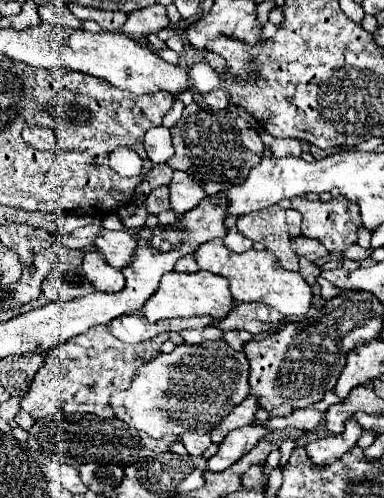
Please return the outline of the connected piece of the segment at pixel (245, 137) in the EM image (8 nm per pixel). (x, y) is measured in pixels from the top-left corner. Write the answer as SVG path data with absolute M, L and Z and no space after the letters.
M245 129L245 131L241 131L241 141L243 141L243 145L249 149L249 151L253 151L255 155L259 155L259 157L263 157L263 149L265 149L265 145L263 145L263 141L261 141L261 137L259 137L259 133L255 131L255 129Z

